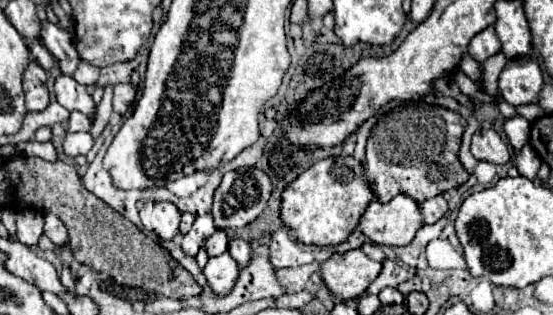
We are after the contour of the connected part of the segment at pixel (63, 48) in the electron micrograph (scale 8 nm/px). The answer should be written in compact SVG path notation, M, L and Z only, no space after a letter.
M47 21L47 23L43 23L41 39L43 39L45 47L55 55L55 59L59 63L59 71L67 77L73 77L73 73L81 61L79 53L75 49L73 37L67 31L63 31L61 27Z

